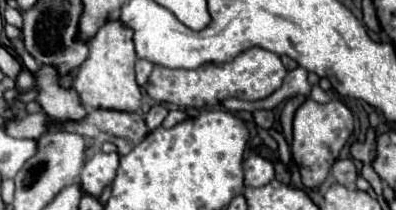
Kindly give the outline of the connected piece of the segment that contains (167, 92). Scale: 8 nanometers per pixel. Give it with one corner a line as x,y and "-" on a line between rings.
250,48
242,54
238,54
232,62
224,62
224,64
210,64
210,66
202,66
198,70
170,70
164,66
154,66
150,80
146,84
146,92
150,98
158,100
158,102
170,102
182,108
214,108
218,106
222,100
226,98
240,98
240,100
262,100
268,98
272,92
276,92
282,84
286,76
286,68
280,62
280,56
274,52
268,52
264,48

